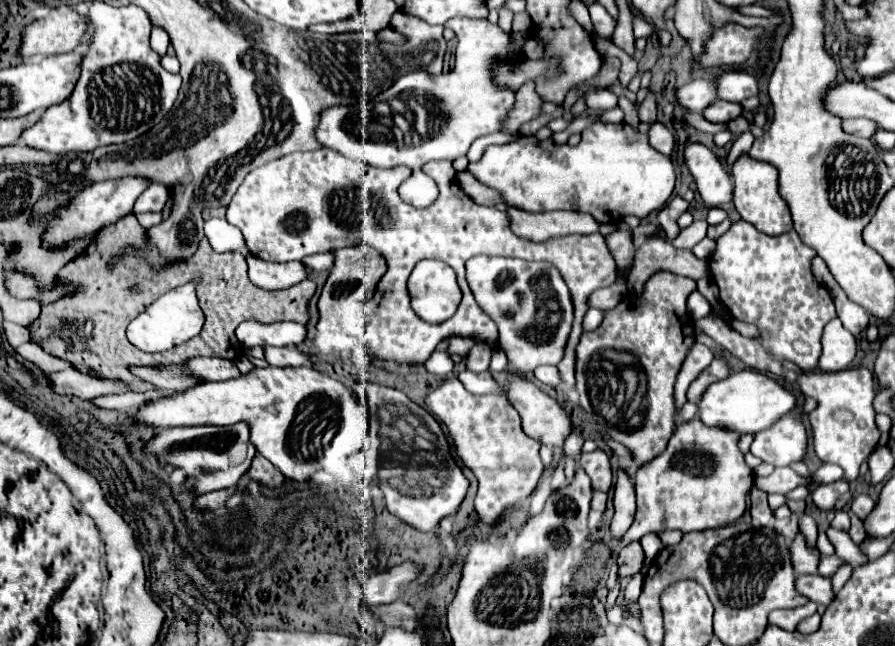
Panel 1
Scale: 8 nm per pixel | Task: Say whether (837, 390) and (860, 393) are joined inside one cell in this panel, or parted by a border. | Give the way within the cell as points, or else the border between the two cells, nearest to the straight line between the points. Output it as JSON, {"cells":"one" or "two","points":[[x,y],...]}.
{"cells":"one","points":[[846,395]]}

